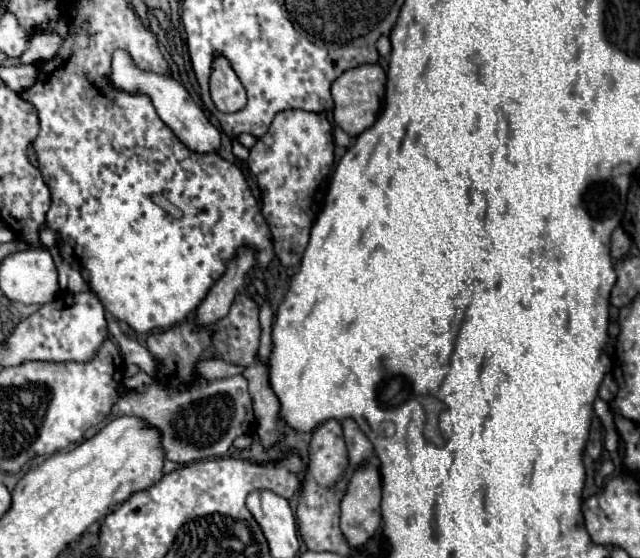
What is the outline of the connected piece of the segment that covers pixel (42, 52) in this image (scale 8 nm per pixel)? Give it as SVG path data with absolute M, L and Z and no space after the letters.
M37 34L31 38L29 48L21 54L21 64L35 64L39 60L53 58L57 48L61 44L61 38L57 34Z

